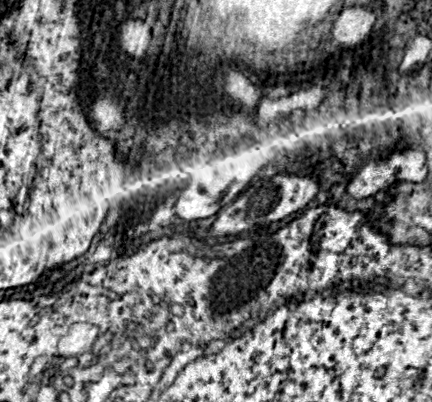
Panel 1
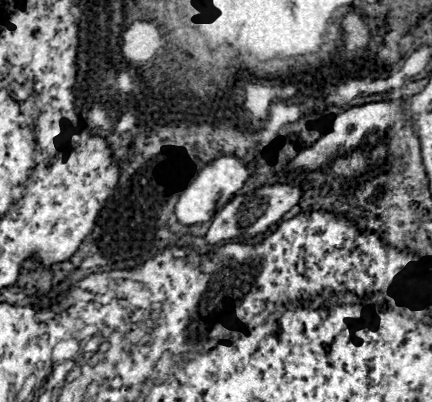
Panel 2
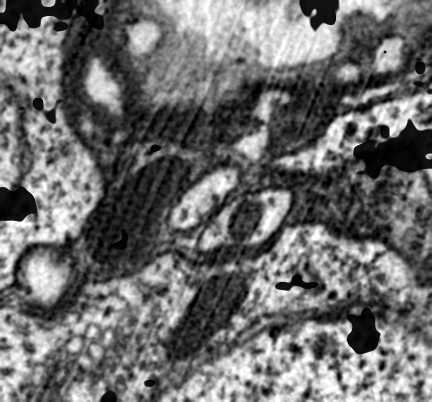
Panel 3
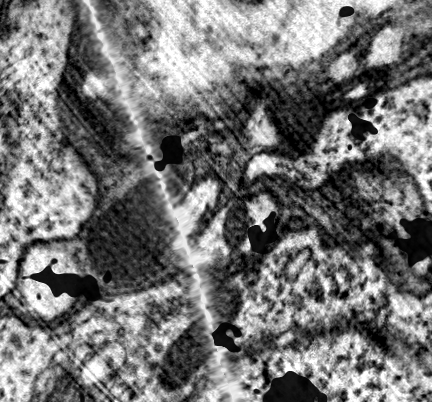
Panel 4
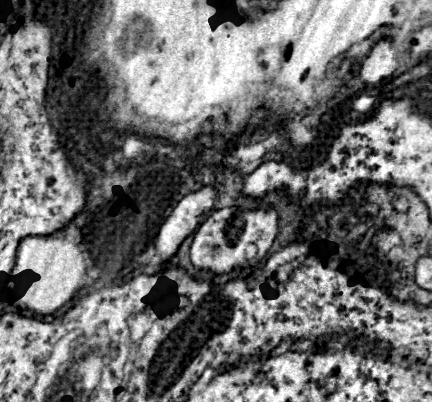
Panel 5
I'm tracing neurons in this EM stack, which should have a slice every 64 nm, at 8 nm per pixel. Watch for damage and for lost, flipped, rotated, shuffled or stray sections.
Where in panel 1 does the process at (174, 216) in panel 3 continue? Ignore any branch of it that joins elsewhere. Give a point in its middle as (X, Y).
(223, 175)

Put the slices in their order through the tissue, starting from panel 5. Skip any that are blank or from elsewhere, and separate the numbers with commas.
5, 4, 3, 2, 1

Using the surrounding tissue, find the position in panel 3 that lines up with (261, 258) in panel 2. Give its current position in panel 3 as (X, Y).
(263, 263)

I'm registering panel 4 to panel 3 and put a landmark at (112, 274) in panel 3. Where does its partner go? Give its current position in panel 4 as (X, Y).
(116, 285)

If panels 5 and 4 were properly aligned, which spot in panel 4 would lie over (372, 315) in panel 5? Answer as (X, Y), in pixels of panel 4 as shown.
(368, 315)

